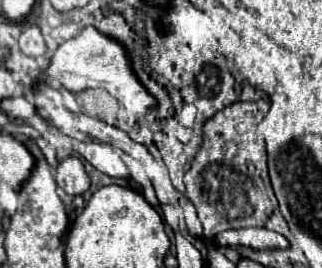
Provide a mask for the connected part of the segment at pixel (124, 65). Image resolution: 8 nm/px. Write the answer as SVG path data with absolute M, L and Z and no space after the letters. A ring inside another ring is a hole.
M86 27L80 35L76 35L74 39L70 39L66 43L62 43L58 47L58 51L54 53L54 57L50 59L50 65L44 71L38 71L38 73L42 73L44 77L52 77L52 79L60 81L62 87L66 87L66 89L76 89L76 91L82 91L86 87L104 89L112 97L116 97L118 103L124 109L134 109L134 115L142 115L150 107L156 105L154 97L132 75L132 71L128 67L128 59L124 55L122 47L116 41L102 35L100 31L96 31L94 27L92 29ZM96 39L98 39L98 47L96 47Z

